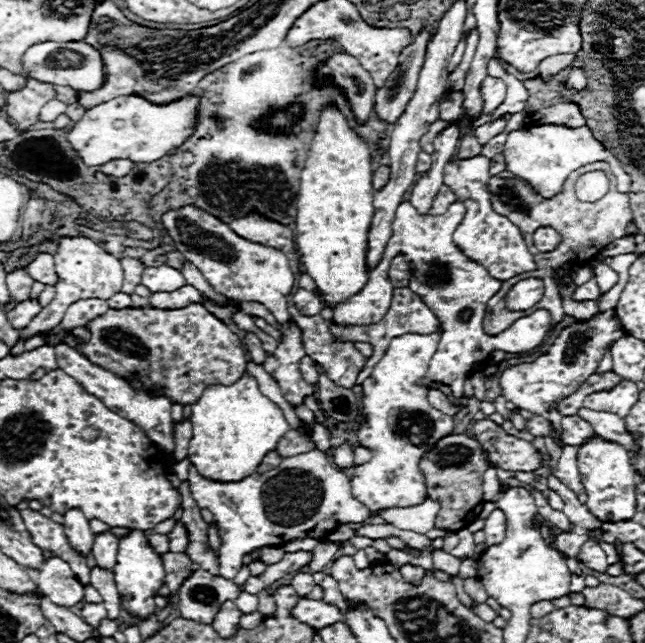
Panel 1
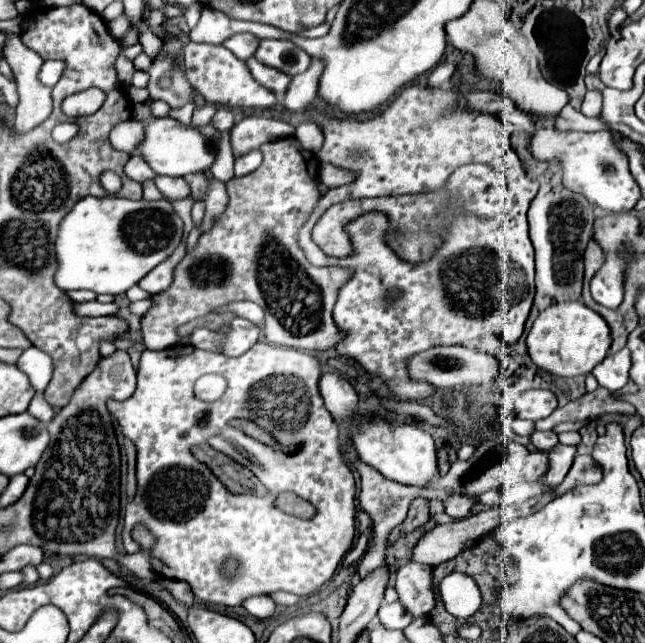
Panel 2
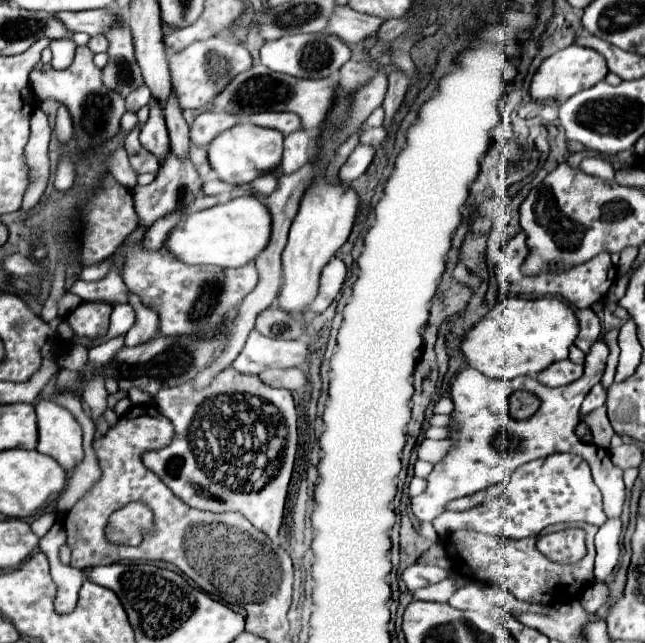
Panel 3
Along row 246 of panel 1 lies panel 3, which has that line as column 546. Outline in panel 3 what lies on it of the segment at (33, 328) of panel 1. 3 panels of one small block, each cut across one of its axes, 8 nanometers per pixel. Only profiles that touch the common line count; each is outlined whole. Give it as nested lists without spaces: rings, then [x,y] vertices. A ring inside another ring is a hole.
[[[572,44],[556,54],[552,54],[550,58],[546,58],[538,72],[532,76],[532,82],[530,82],[530,98],[536,100],[536,102],[546,102],[546,100],[554,100],[554,102],[562,102],[566,98],[570,98],[572,94],[584,90],[584,88],[592,88],[594,84],[598,84],[600,80],[604,80],[604,76],[608,74],[608,66],[606,66],[606,60],[596,52],[596,50],[590,50],[590,48],[584,48],[584,46],[578,46],[578,44]]]

